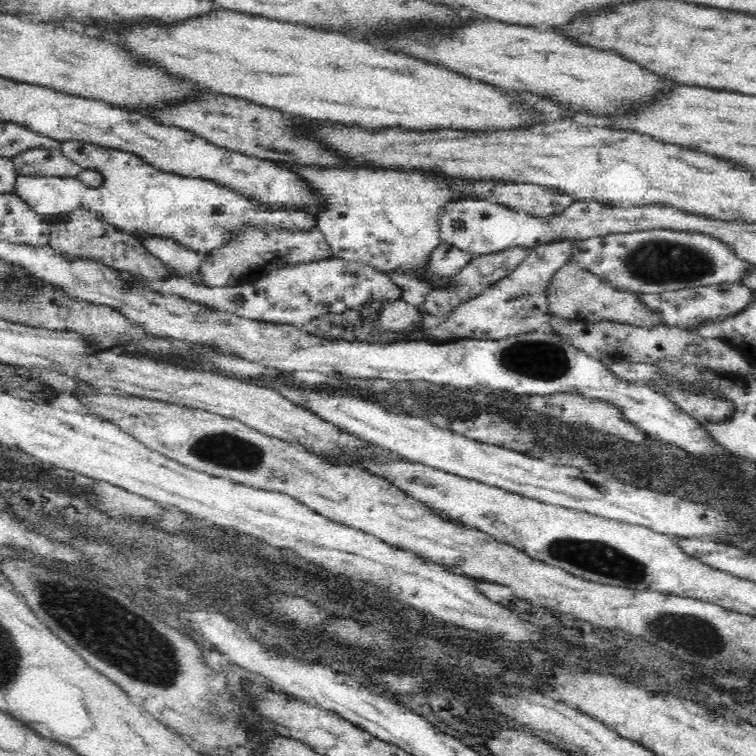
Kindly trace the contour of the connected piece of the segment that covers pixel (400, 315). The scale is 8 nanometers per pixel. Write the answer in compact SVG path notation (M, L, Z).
M404 299L380 304L382 306L379 316L379 328L381 330L408 330L416 322L423 319L421 307L414 306Z

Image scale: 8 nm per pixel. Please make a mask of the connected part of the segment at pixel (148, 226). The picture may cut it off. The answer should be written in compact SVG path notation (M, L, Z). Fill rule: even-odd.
M72 140L60 142L60 150L83 169L99 171L105 181L100 188L90 188L77 177L19 174L14 192L48 224L65 221L73 210L88 209L97 212L102 222L114 225L140 242L150 237L172 239L184 249L205 255L226 244L244 224L264 224L264 229L266 225L276 225L293 230L317 226L317 219L306 212L274 209L272 205L262 205L218 183L155 169L138 156L122 150Z

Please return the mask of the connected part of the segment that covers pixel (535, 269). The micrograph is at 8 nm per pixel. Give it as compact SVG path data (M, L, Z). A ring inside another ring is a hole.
M560 241L529 249L529 255L506 278L499 280L476 298L458 304L437 326L422 331L423 340L433 343L460 339L500 340L518 333L541 330L553 314L549 311L546 290L554 273L570 259L574 241Z

